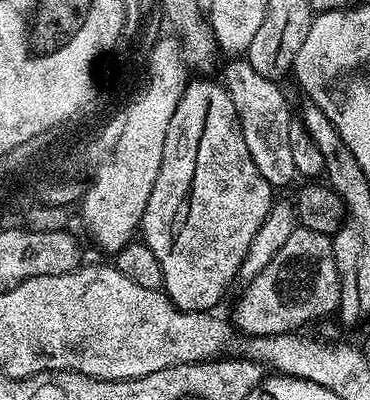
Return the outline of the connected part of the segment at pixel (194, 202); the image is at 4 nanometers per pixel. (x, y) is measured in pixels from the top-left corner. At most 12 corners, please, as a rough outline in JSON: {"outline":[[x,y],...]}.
{"outline":[[192,78],[142,240],[162,291],[206,312],[274,188],[231,94]]}

